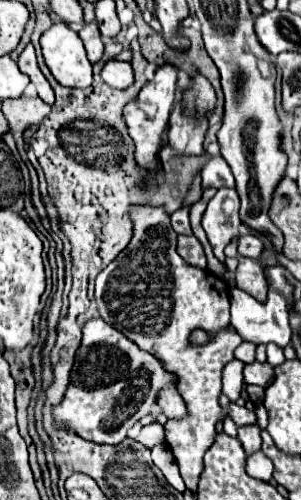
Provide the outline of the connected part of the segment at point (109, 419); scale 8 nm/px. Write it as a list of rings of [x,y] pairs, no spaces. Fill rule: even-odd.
[[[91,319],[83,327],[83,341],[71,371],[71,385],[61,405],[55,407],[53,417],[57,423],[77,431],[77,435],[83,435],[83,439],[117,445],[127,437],[127,431],[153,409],[159,391],[169,385],[177,385],[177,379],[165,369],[161,359],[135,347],[131,339],[103,319]]]

